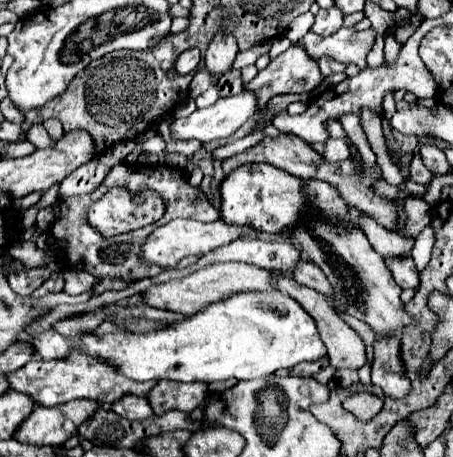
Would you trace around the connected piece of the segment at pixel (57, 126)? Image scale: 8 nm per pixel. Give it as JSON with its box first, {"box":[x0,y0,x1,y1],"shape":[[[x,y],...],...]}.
{"box":[42,118,64,140],"shape":[[[55,118],[46,120],[42,125],[53,140],[58,140],[64,133],[61,122]]]}

